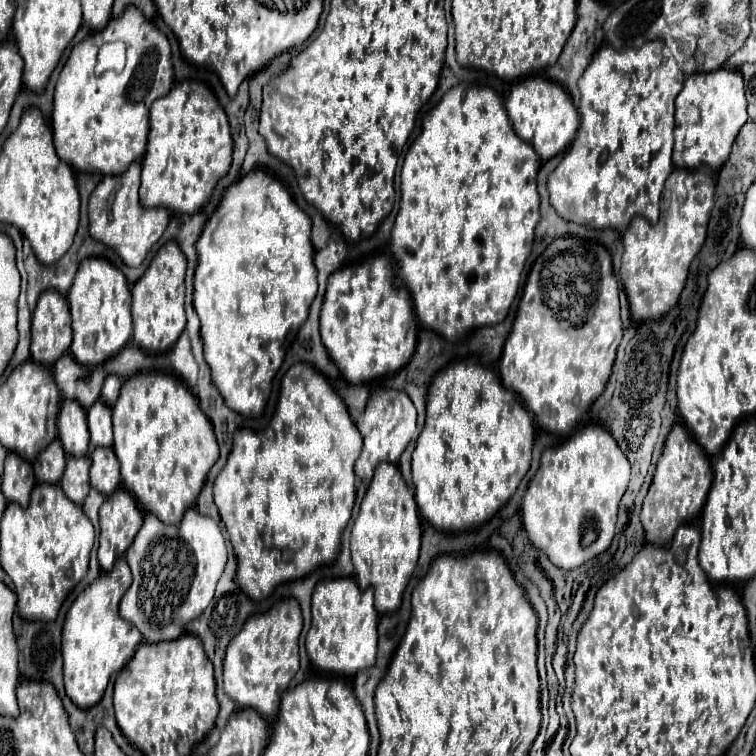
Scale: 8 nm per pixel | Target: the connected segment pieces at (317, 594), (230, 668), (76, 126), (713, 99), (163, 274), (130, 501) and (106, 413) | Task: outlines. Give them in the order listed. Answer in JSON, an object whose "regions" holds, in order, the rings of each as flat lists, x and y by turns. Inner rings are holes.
{"regions":[[[354,579,320,581,312,597,312,627,306,635,306,651,310,661,326,671,338,671,354,677,360,669,372,667,378,648,378,612,374,608,374,589,360,589]],[[286,599,264,615,252,615,242,631,230,641,224,659,224,687,240,709,256,709,262,717,274,717,280,711,282,693,300,667,298,637,302,631,302,613,296,599]],[[128,7,120,17,112,19,106,29,92,33,86,37,80,45,76,45,62,67,60,79,56,83,54,93,54,113,52,113,52,133,54,133,54,147,58,151,58,157,72,165,74,169,80,169,84,173,100,173,100,175,122,175,126,167,134,161,140,161,146,151,146,139,148,139,148,113,150,103,154,99,166,95,174,83,172,63,170,63,170,43,162,31,156,29,154,23,150,23,136,7],[122,39,126,43,126,67,120,73,102,73,96,75,96,55,98,49,108,43]],[[716,69,710,73,690,75,676,97,676,123,674,123,674,153,672,163,677,168,695,169,700,165,718,171,730,155,732,143,746,123,746,97,744,79,740,71]],[[168,241,160,247,152,263,148,265,142,279,132,287,132,319,134,319,134,335,132,343,150,353,166,353,172,349,176,339,186,327,184,315,184,273,186,273,186,257,176,245,176,241]],[[120,487,102,503,98,543,98,563,102,571,112,571,114,561,126,553,142,523,144,511,130,491]],[[102,401,94,403,88,411,88,423,92,433,94,447,110,447,112,445,112,409]]]}

